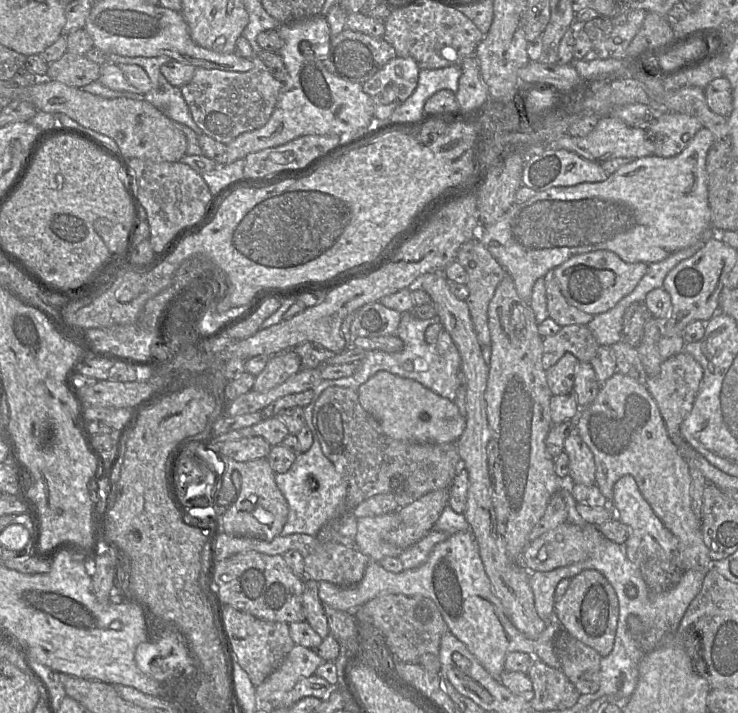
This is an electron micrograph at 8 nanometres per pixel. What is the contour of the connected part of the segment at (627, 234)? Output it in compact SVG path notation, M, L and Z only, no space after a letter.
M707 128L700 129L685 149L676 156L663 158L649 155L632 160L630 163L621 166L603 182L580 183L570 187L553 187L543 192L537 192L531 199L524 203L514 204L498 221L490 226L480 227L477 238L489 251L493 258L512 277L516 291L520 298L530 304L532 290L535 282L543 278L549 270L553 270L567 261L574 255L592 252L596 250L607 250L618 255L626 263L656 263L669 257L671 254L687 248L701 239L710 239L715 230L711 225L711 209L708 202L708 175L706 160L709 149L714 142L713 133Z

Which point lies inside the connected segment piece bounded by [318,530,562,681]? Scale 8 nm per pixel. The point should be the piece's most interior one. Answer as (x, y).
(453, 576)

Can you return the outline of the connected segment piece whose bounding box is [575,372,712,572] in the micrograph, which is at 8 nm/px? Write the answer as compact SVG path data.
M616 372L601 384L595 400L588 406L579 409L579 413L575 418L575 428L594 456L596 467L595 485L598 486L602 495L609 502L608 506L610 507L610 502L613 499L614 484L621 477L631 475L656 516L678 539L680 568L682 571L692 569L708 571L711 568L712 559L704 542L701 518L698 518L692 509L689 467L687 461L679 453L678 448L668 435L659 407L646 385L639 383L630 376Z

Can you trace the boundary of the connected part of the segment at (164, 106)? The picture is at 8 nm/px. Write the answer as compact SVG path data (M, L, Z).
M112 53L108 54L108 57L109 63L134 64L142 67L152 82L152 89L144 95L144 100L161 110L172 121L182 123L198 135L201 134L181 93L181 88L171 85L160 72L161 66L172 58L165 55L128 57Z

